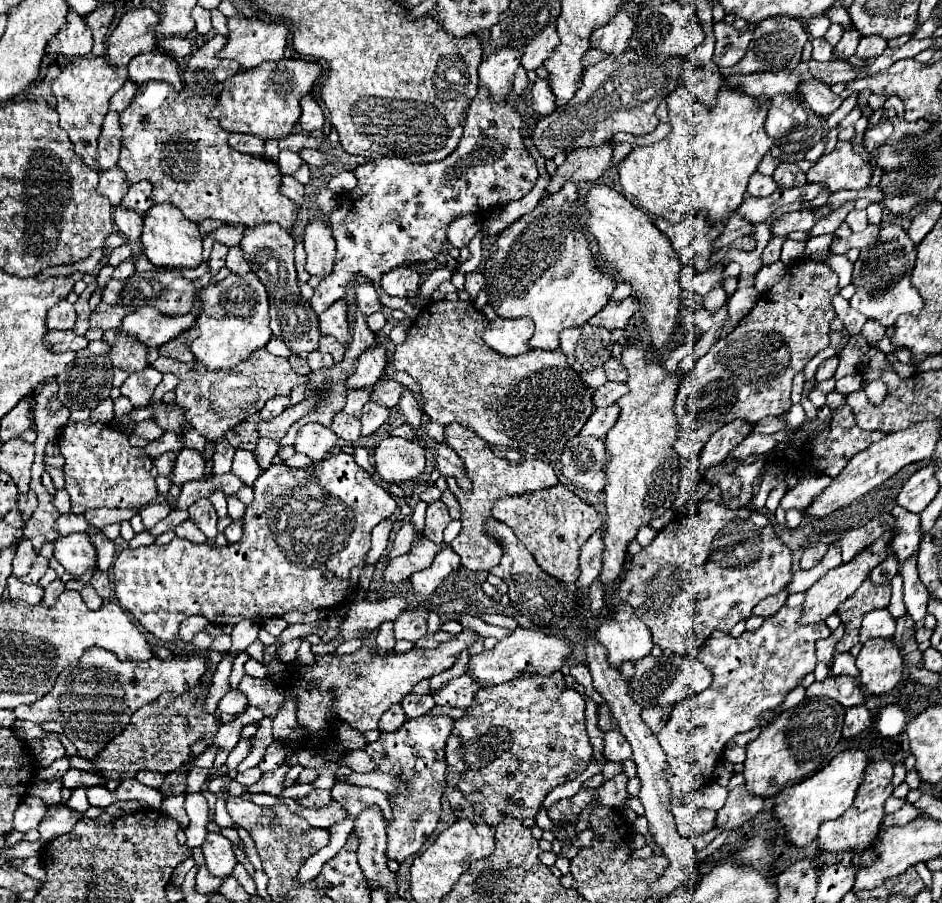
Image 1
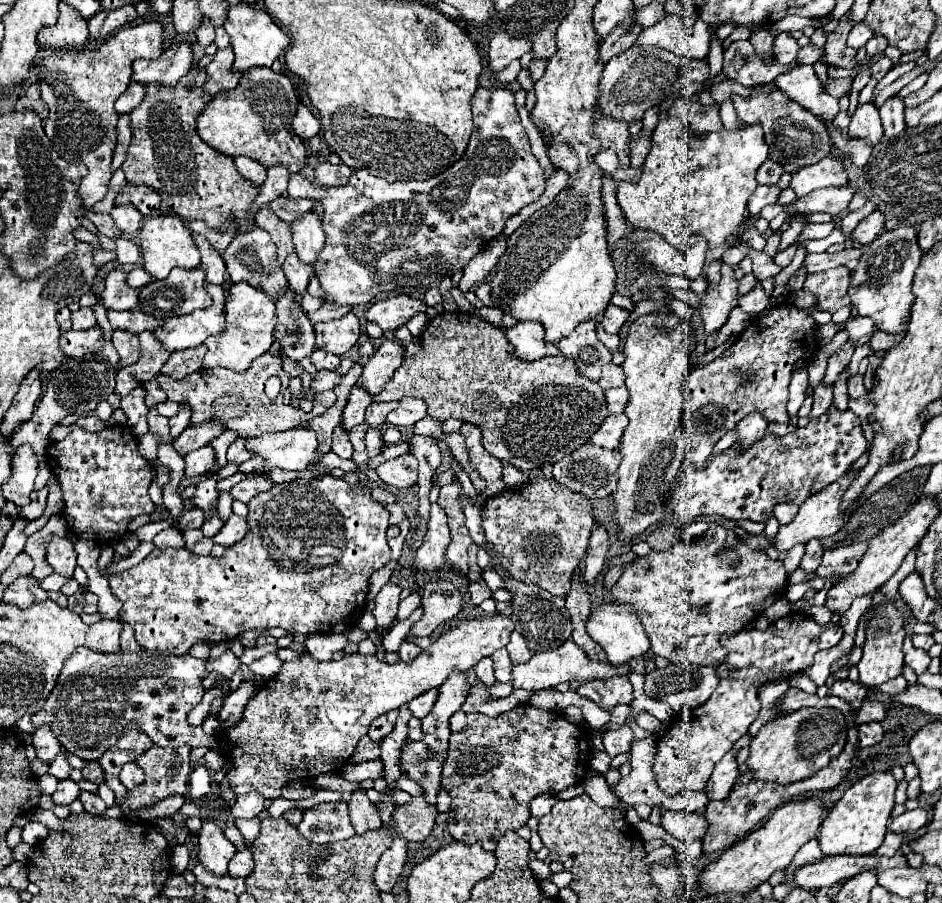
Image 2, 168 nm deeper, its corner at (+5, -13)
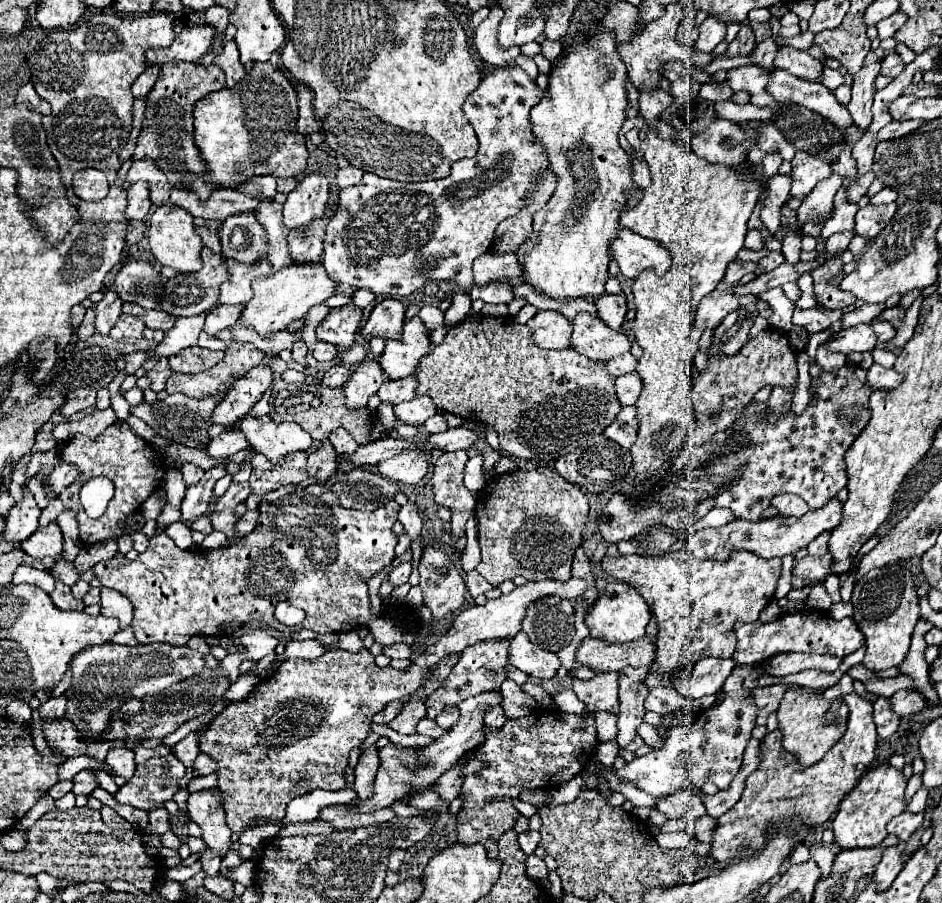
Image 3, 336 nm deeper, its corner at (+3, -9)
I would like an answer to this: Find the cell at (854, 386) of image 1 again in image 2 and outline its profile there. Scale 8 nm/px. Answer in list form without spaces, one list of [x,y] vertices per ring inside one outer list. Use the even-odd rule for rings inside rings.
[[[856,373],[856,375],[848,381],[848,397],[850,397],[850,399],[858,399],[858,397],[864,397],[864,395],[866,395],[866,387],[864,387],[862,375]]]

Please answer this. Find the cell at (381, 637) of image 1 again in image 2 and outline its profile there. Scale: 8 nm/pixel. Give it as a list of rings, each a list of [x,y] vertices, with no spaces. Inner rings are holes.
[[[386,583],[380,593],[376,595],[376,607],[374,607],[374,617],[378,621],[378,631],[380,629],[386,629],[392,619],[396,617],[396,611],[398,611],[398,601],[400,601],[400,593],[402,593],[402,587],[396,585],[396,583]]]

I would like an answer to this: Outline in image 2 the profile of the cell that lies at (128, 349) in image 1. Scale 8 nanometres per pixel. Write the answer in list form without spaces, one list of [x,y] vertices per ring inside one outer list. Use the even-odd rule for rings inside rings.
[[[116,329],[112,335],[112,343],[120,355],[120,365],[132,365],[138,361],[138,353],[140,353],[140,343],[138,343],[138,335],[130,333],[130,331],[120,331]]]

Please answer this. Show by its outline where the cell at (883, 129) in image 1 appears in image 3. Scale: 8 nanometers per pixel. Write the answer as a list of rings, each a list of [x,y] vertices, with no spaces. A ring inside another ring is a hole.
[[[868,53],[866,55],[866,61],[862,65],[862,69],[854,75],[854,85],[852,85],[852,99],[850,103],[846,105],[852,119],[854,119],[854,125],[856,127],[862,127],[862,129],[868,129],[870,121],[872,121],[872,97],[876,93],[874,89],[874,79],[876,75],[880,73],[880,57],[876,53]]]

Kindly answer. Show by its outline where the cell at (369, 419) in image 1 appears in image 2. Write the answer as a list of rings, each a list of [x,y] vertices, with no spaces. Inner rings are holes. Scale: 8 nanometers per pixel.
[[[384,401],[372,403],[372,405],[368,407],[368,411],[366,411],[366,423],[368,423],[370,427],[378,427],[378,425],[386,423],[386,415],[388,415],[394,407],[398,407],[398,403],[384,403]]]

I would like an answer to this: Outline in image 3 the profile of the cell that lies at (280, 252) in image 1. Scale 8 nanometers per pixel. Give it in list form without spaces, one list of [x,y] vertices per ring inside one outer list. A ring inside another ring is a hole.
[[[254,213],[230,215],[220,229],[222,255],[238,263],[256,263],[266,255],[266,229],[256,221]]]

